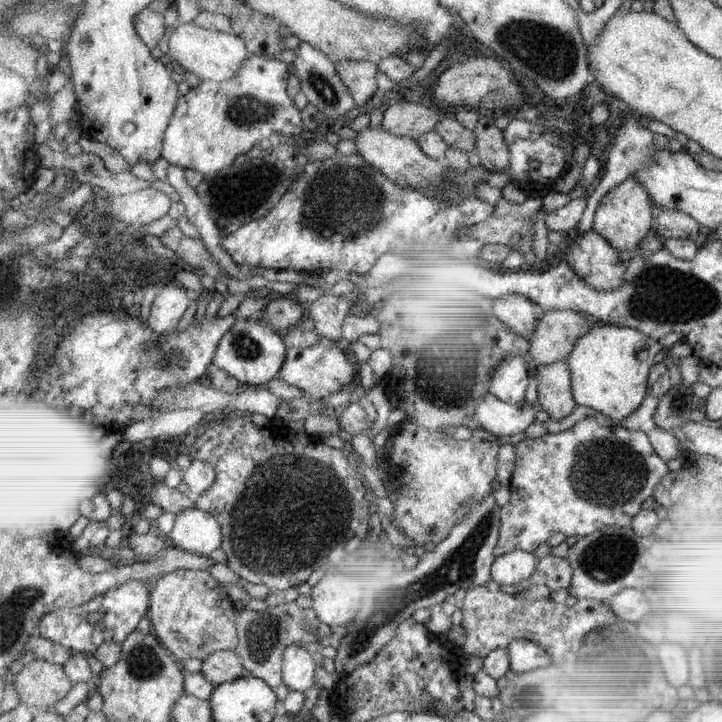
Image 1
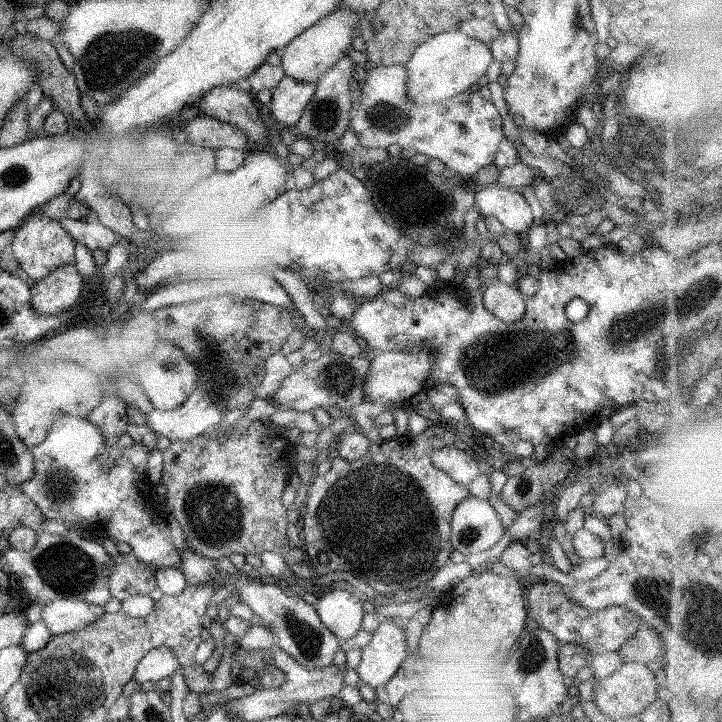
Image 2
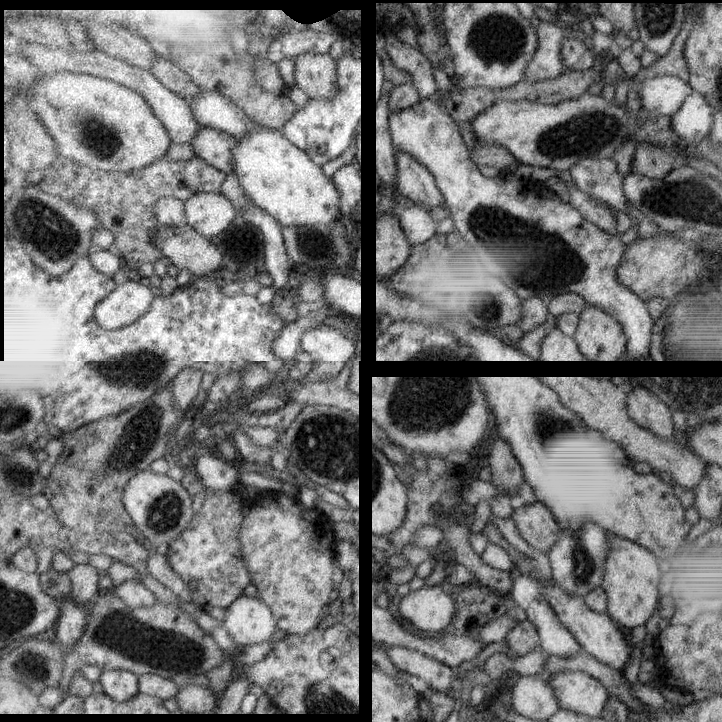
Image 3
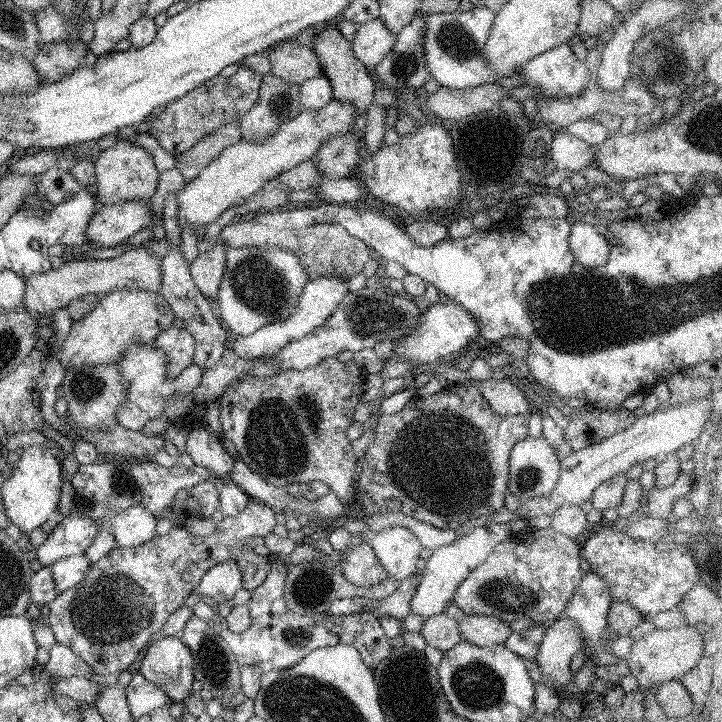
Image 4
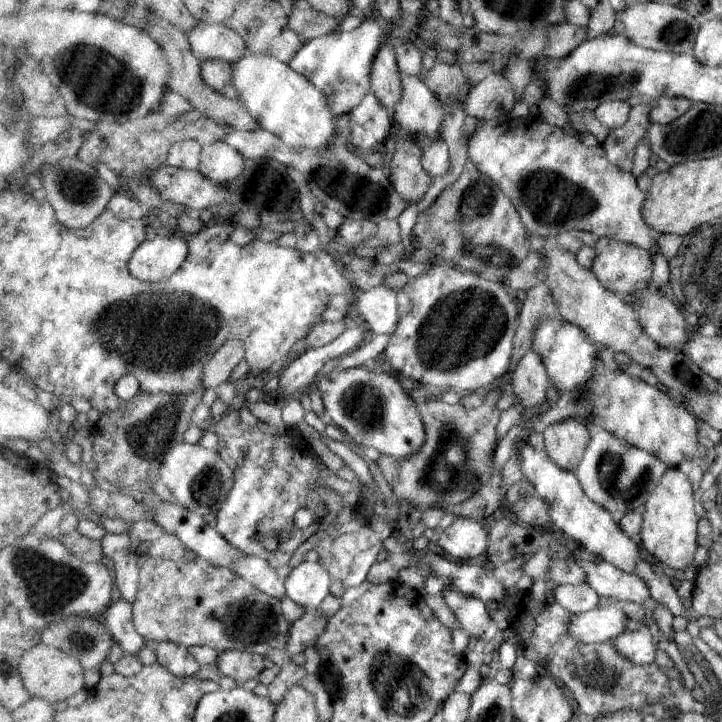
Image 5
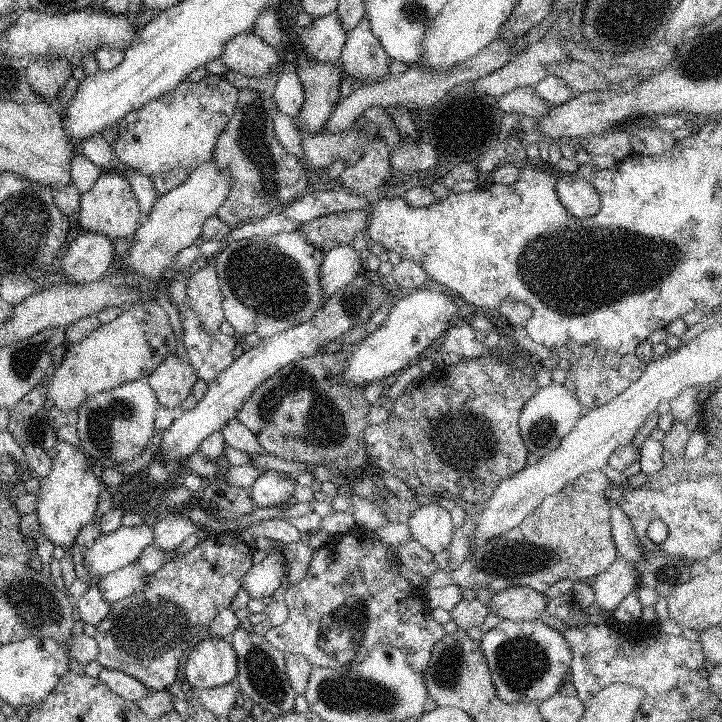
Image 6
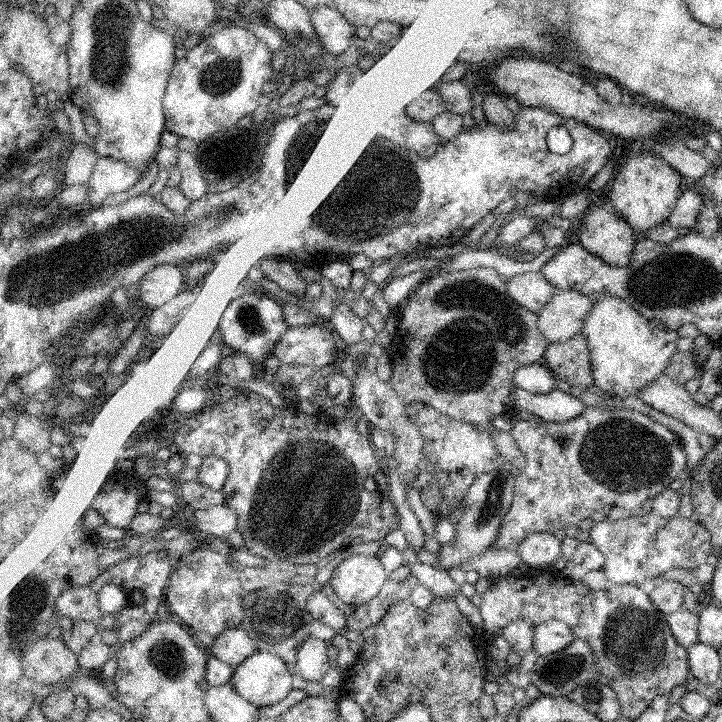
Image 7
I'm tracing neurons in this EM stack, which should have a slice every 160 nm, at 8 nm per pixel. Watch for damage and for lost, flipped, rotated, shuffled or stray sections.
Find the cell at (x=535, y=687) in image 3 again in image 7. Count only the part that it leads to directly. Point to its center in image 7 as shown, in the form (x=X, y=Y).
(x=706, y=663)

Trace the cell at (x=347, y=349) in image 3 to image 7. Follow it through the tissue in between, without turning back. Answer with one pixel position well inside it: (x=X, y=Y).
(x=556, y=407)

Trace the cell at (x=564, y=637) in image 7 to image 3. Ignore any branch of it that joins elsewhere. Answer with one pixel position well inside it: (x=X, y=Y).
(x=441, y=677)

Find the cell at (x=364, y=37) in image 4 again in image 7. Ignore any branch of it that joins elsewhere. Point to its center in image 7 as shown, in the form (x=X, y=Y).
(x=337, y=34)

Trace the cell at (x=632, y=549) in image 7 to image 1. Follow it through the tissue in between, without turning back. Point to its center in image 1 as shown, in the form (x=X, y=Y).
(x=614, y=559)

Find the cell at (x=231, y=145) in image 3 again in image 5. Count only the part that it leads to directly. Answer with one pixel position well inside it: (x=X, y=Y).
(x=221, y=76)

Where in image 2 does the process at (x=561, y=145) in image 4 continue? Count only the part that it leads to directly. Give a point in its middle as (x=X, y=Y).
(x=514, y=210)

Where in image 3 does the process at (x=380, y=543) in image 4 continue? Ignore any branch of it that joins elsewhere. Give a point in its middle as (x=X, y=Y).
(x=250, y=621)

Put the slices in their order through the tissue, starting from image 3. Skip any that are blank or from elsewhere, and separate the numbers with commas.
3, 5, 6, 4, 2, 1, 7

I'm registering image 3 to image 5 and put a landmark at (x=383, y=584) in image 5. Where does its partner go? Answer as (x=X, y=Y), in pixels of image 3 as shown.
(x=338, y=622)

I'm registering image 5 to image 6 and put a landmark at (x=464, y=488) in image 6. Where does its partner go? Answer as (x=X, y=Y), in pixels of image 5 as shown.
(x=283, y=545)

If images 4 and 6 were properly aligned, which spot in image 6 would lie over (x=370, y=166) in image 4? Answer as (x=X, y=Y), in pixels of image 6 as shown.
(x=351, y=150)

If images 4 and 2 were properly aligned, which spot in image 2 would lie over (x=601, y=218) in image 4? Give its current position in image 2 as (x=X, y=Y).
(x=521, y=265)

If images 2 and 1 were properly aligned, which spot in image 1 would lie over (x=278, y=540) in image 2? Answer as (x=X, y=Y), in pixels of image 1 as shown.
(x=390, y=533)

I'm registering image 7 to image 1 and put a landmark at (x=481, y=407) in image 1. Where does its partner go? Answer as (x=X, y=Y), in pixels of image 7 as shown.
(x=492, y=389)

